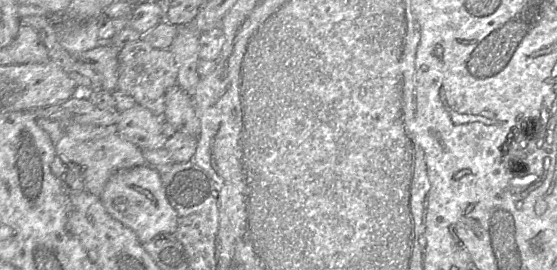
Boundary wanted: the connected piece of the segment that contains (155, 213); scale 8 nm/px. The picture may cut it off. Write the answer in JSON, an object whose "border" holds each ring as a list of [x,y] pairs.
{"border":[[[149,164],[116,171],[107,181],[100,198],[106,211],[133,230],[141,244],[161,233],[174,234],[177,229],[176,211],[166,197],[159,173]]]}

